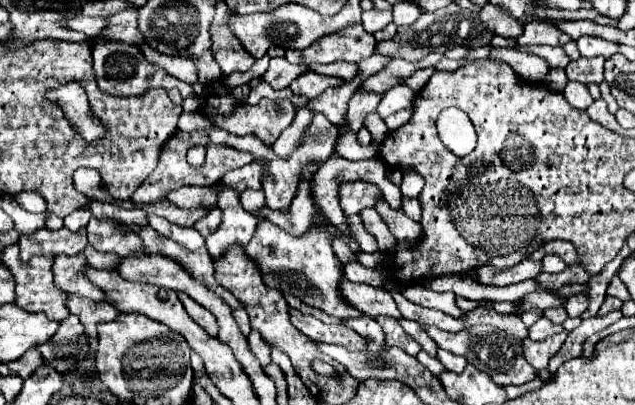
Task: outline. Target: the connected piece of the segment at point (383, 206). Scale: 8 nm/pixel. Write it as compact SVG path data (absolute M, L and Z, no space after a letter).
M381 199L375 209L381 215L381 219L389 225L389 229L397 241L415 243L421 239L421 225L417 221L409 219L403 211L393 211L385 199Z

